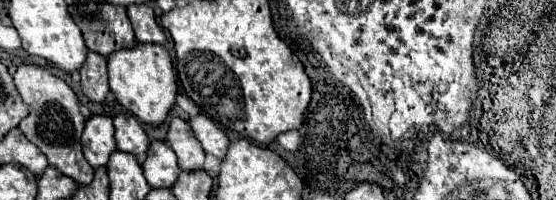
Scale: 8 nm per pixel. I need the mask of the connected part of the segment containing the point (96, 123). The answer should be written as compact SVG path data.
M93 116L85 124L83 132L83 154L93 168L107 166L109 156L117 150L113 120L107 116Z

